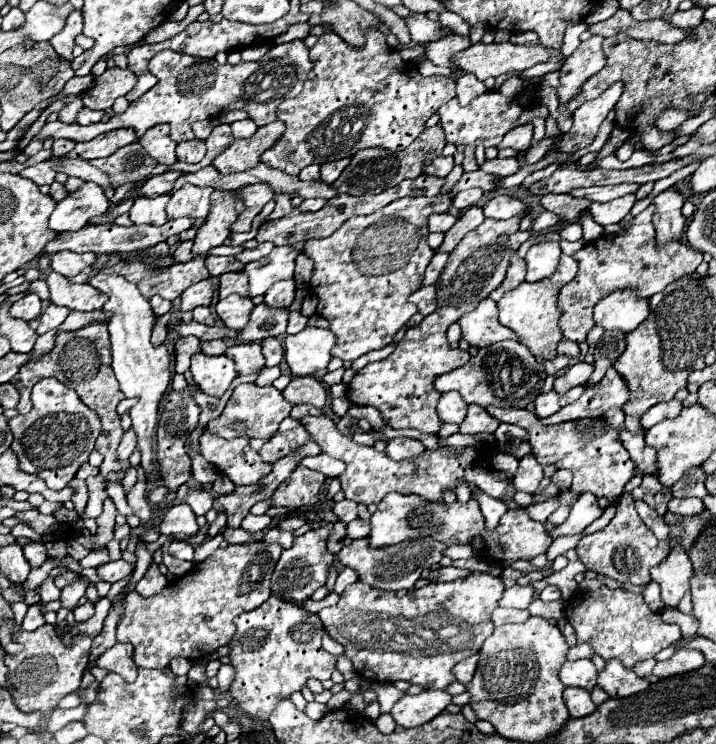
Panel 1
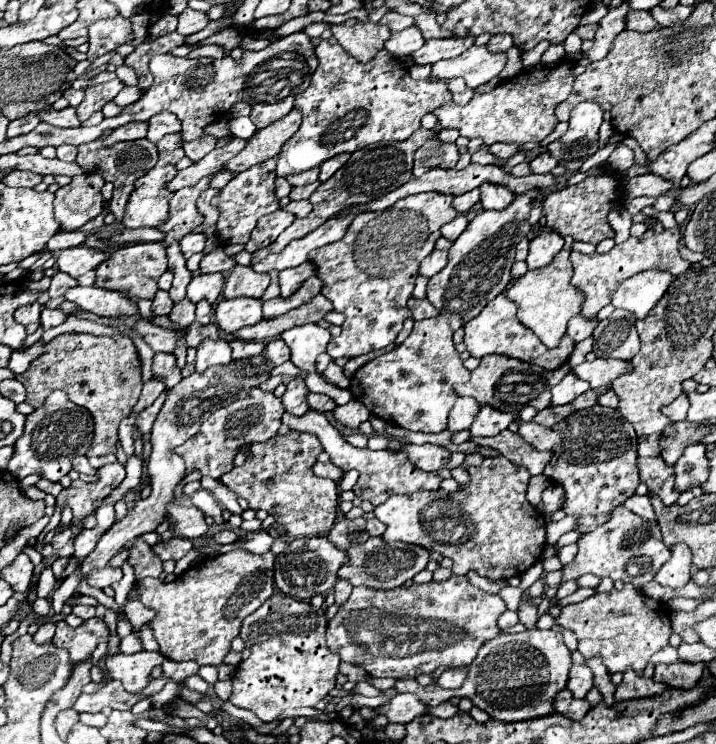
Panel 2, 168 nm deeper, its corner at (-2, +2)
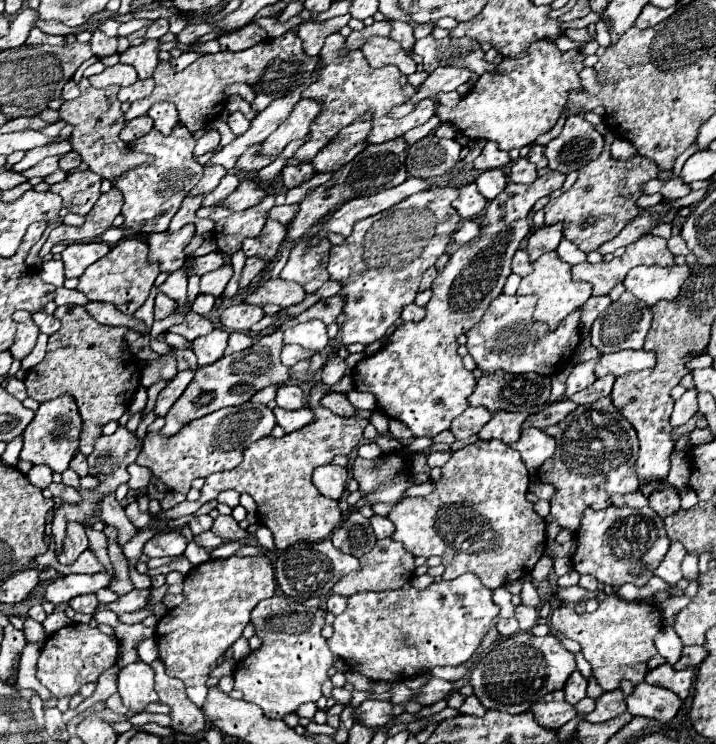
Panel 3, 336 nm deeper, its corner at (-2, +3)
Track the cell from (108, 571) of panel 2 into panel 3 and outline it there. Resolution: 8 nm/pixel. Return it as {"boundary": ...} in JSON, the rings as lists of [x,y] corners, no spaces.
{"boundary":[[[98,572],[98,574],[68,574],[68,576],[58,576],[56,580],[52,580],[44,592],[42,598],[52,602],[54,606],[64,604],[68,600],[72,600],[74,596],[82,596],[82,594],[90,594],[90,592],[98,592],[100,588],[106,588],[110,584],[110,578],[106,576],[106,572]]]}

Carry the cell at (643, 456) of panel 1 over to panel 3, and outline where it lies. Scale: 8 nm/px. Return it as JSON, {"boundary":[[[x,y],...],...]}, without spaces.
{"boundary":[[[662,482],[658,486],[662,486],[664,490],[654,492],[648,500],[650,500],[650,508],[654,508],[662,518],[666,518],[680,510],[680,496],[678,496],[678,490],[666,482]]]}

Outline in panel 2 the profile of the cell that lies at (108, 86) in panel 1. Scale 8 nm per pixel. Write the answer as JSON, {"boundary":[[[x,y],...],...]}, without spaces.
{"boundary":[[[128,65],[118,67],[118,69],[116,69],[116,75],[118,75],[118,79],[120,79],[124,85],[138,85],[138,77],[136,77],[136,73],[134,73]]]}

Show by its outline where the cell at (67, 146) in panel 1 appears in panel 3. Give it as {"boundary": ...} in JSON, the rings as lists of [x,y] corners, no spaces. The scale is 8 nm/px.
{"boundary":[[[68,152],[68,154],[64,154],[62,160],[60,160],[60,170],[64,170],[64,172],[76,170],[76,168],[80,166],[80,162],[82,162],[82,158],[80,158],[78,152]]]}

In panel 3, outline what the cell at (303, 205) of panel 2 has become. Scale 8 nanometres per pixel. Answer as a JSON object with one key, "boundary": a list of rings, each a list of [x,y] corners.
{"boundary":[[[294,204],[294,206],[274,206],[274,208],[270,208],[270,212],[266,214],[268,216],[268,220],[276,220],[276,222],[280,222],[280,224],[288,224],[294,216],[296,216],[296,212],[298,212],[298,206]]]}

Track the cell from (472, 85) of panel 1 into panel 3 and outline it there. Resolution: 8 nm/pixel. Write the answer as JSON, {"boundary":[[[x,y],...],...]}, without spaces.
{"boundary":[[[440,92],[440,94],[436,94],[436,102],[440,106],[458,106],[460,94],[458,92]]]}

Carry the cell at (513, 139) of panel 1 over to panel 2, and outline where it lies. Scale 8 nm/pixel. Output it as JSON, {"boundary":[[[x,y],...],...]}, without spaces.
{"boundary":[[[496,143],[496,145],[490,145],[488,151],[494,153],[498,159],[506,161],[506,159],[510,159],[512,155],[516,155],[520,151],[520,145],[518,143]]]}

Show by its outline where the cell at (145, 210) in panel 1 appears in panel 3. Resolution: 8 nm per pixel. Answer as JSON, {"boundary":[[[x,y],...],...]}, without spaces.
{"boundary":[[[176,124],[176,128],[164,136],[160,134],[158,130],[152,130],[150,134],[142,136],[142,140],[138,142],[132,142],[129,144],[130,150],[136,152],[144,152],[144,154],[154,154],[154,160],[148,162],[148,164],[140,164],[128,172],[124,172],[120,178],[114,180],[114,186],[118,190],[122,190],[124,194],[124,206],[122,206],[122,216],[126,218],[124,220],[124,226],[134,230],[134,232],[144,232],[144,234],[150,234],[150,232],[164,232],[172,220],[172,216],[178,212],[182,200],[188,196],[188,192],[198,184],[198,180],[202,178],[202,172],[204,172],[204,166],[198,164],[198,160],[194,158],[192,150],[194,150],[194,138],[192,134],[182,126],[182,124]]]}

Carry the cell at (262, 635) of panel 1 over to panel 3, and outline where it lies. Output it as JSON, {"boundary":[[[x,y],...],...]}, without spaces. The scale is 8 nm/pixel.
{"boundary":[[[272,596],[262,600],[252,610],[252,624],[256,634],[262,638],[262,646],[252,650],[244,660],[240,660],[234,668],[234,682],[236,690],[244,694],[246,702],[252,702],[264,710],[266,718],[284,718],[290,712],[296,712],[300,704],[316,702],[322,696],[322,684],[328,680],[328,668],[332,664],[332,652],[322,638],[326,610],[324,608],[306,608],[304,604],[290,600],[288,596]]]}

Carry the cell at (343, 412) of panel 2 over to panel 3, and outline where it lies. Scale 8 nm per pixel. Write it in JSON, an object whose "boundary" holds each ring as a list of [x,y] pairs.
{"boundary":[[[342,376],[334,386],[326,386],[324,382],[318,382],[308,398],[308,408],[314,412],[316,420],[312,424],[306,424],[300,430],[294,430],[282,438],[262,438],[250,444],[244,450],[244,460],[240,466],[228,472],[210,474],[206,478],[206,484],[200,490],[200,498],[196,501],[188,501],[176,505],[174,508],[161,511],[155,517],[163,520],[175,520],[182,516],[194,514],[198,508],[214,500],[222,490],[236,490],[236,492],[248,492],[256,504],[258,524],[266,526],[274,534],[274,542],[278,550],[284,550],[296,542],[320,542],[322,538],[328,538],[332,530],[342,522],[342,512],[338,508],[338,502],[322,498],[318,490],[312,484],[312,472],[314,468],[322,464],[330,464],[334,456],[342,454],[348,456],[354,448],[362,444],[362,432],[368,426],[364,418],[342,418],[332,414],[328,408],[320,404],[320,400],[328,392],[350,392],[354,390],[354,382],[350,376]]]}

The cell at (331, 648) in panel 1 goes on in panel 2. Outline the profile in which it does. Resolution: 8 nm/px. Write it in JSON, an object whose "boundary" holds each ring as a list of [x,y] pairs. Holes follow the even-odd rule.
{"boundary":[[[341,661],[339,665],[339,672],[344,674],[349,681],[358,682],[366,681],[368,679],[367,673],[361,667]],[[366,675],[366,677],[364,677]]]}

